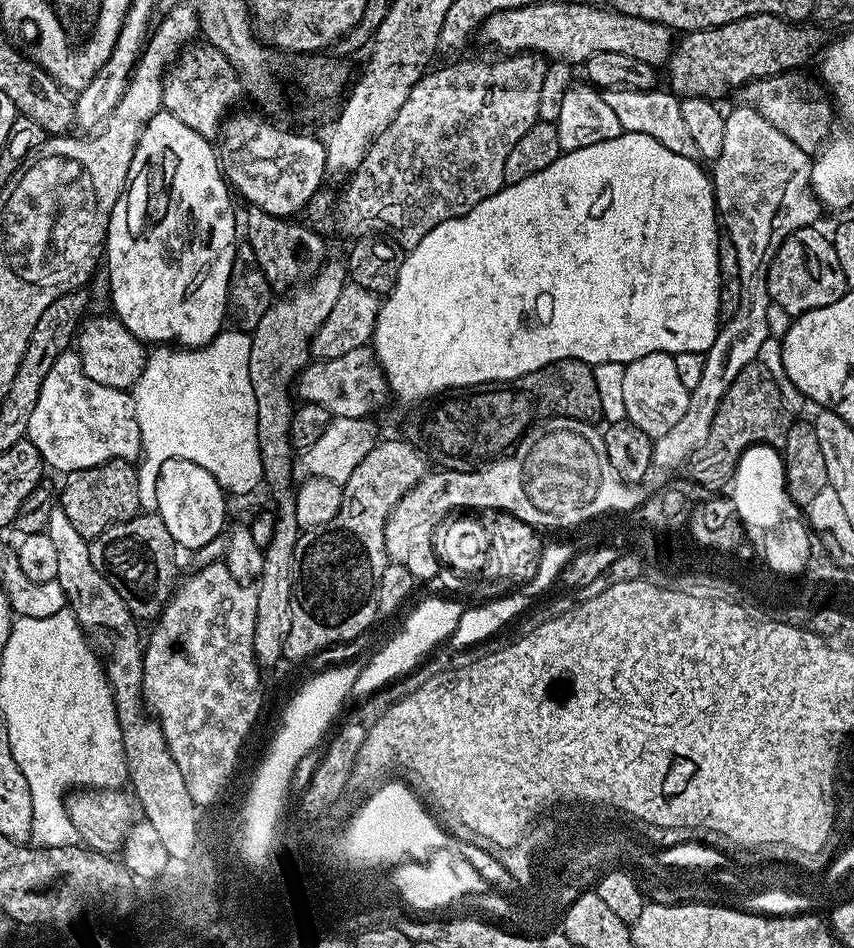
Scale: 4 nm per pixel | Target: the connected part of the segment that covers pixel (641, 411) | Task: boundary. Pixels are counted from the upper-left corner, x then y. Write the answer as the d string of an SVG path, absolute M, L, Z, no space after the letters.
M666 352L646 354L634 362L624 365L623 401L627 420L638 430L653 438L666 434L686 414L689 388L678 379L675 355Z

